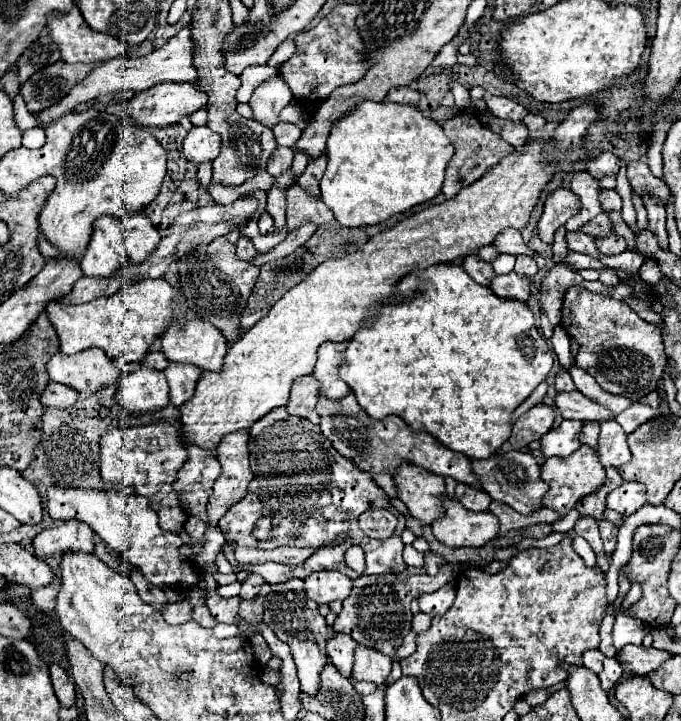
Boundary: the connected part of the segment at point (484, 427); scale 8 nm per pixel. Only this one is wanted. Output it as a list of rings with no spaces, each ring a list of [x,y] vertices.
[[[440,263],[440,265],[426,267],[426,269],[416,269],[408,275],[404,275],[400,281],[396,281],[392,299],[372,307],[372,313],[364,319],[364,323],[358,327],[354,337],[348,341],[348,347],[342,353],[342,361],[344,363],[340,365],[340,377],[350,385],[350,389],[356,393],[356,399],[360,401],[362,409],[368,415],[372,415],[372,419],[384,419],[386,415],[400,415],[414,431],[428,431],[444,447],[464,453],[466,457],[472,457],[472,459],[486,459],[488,455],[492,455],[494,451],[500,449],[500,445],[510,437],[512,411],[548,377],[552,363],[554,363],[548,343],[536,329],[536,321],[534,321],[530,307],[516,299],[496,299],[496,295],[492,295],[490,287],[476,283],[456,263]]]

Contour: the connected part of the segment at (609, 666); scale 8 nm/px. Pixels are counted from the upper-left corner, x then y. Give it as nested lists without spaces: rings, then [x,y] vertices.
[[[616,657],[604,659],[604,669],[602,669],[602,673],[598,675],[600,681],[602,681],[602,689],[608,691],[608,689],[618,681],[620,675],[622,675],[622,667],[620,667],[618,659],[616,659]]]

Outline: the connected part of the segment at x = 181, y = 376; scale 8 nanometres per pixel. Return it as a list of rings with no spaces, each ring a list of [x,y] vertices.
[[[170,363],[164,369],[164,375],[170,385],[170,403],[172,405],[178,407],[192,397],[194,385],[200,379],[200,373],[202,371],[198,367],[192,367],[192,363]]]

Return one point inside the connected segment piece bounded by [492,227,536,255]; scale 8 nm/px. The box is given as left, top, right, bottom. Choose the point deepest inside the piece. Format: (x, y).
(510, 241)

